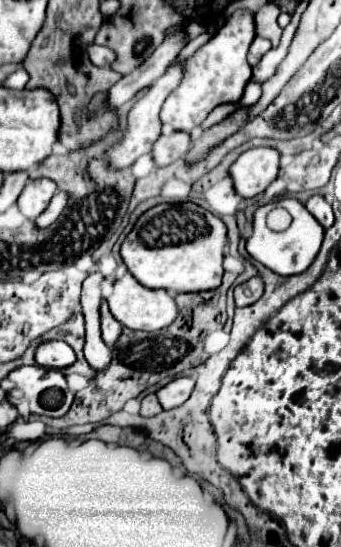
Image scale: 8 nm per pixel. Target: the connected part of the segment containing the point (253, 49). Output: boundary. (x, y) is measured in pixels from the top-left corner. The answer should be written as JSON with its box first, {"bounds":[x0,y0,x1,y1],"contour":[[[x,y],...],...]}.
{"bounds":[248,37,272,67],"contour":[[[256,37],[250,45],[250,51],[248,51],[248,63],[250,67],[258,65],[258,61],[262,59],[262,55],[272,47],[272,43],[268,39],[262,39],[262,37]]]}

